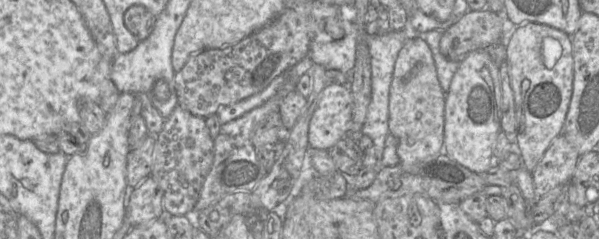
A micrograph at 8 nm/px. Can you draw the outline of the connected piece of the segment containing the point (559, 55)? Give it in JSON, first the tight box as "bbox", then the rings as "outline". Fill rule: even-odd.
{"bbox":[505,22,574,173],"outline":[[[529,22],[513,28],[505,47],[517,119],[512,139],[523,166],[532,173],[551,142],[562,133],[569,109],[574,80],[571,36],[552,26]]]}

